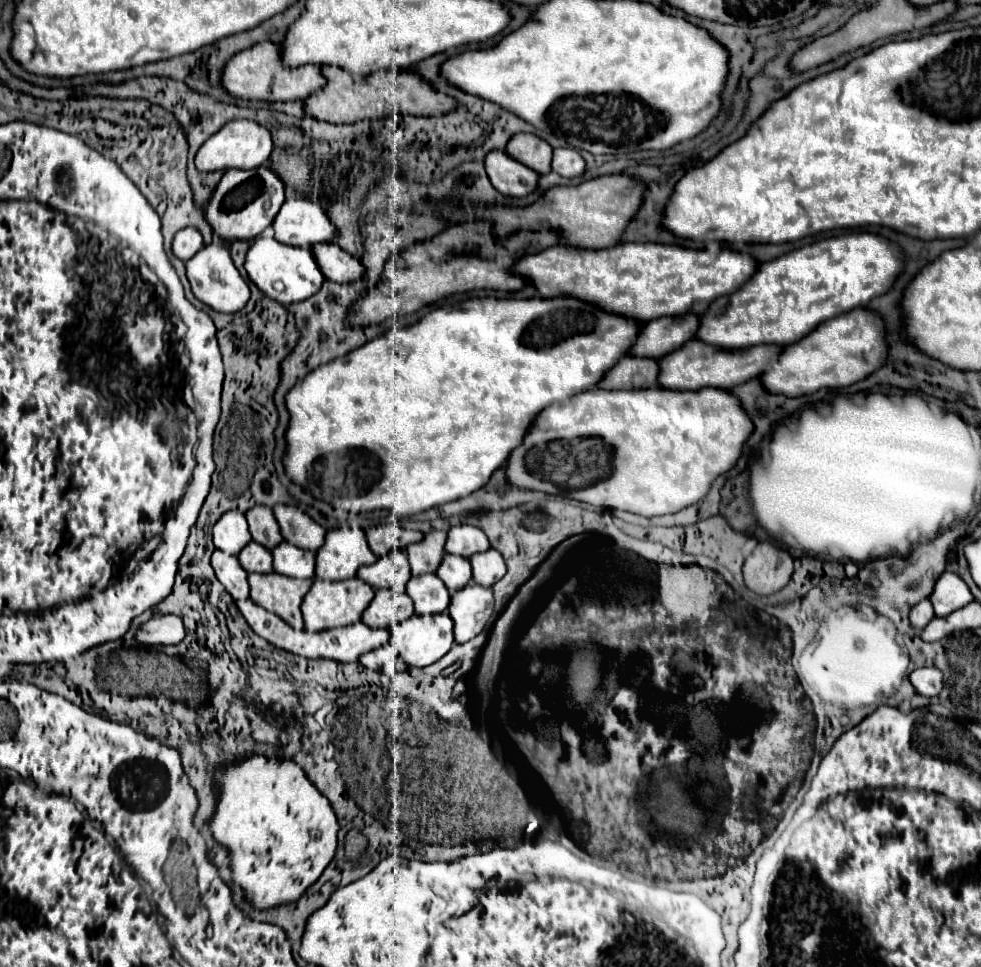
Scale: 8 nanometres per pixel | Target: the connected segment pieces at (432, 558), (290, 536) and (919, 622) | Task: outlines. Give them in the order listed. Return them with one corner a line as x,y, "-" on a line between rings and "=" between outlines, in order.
433,530
421,542
411,544
407,548
411,574
421,576
427,572
437,572
443,556
445,556
445,542
447,542
447,532
=
279,504
279,508
275,508
273,512
281,526
283,540
287,540
289,544
293,544
297,548
309,550
309,552
317,552
323,546
327,530
323,526
319,526
315,520
311,520
297,506
=
923,600
923,602
919,602
917,606
911,608
909,622
913,624
915,630
923,630
929,624
931,618
933,618
933,606
929,604
929,600

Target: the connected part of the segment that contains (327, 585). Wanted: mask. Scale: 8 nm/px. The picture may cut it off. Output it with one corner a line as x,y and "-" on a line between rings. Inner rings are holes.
317,578
313,582
311,590
307,592
307,596
303,600
303,606
301,606
303,620
305,620
305,630
321,632
321,630
337,628
337,626
355,624
355,622
361,620
361,614
369,606
373,596
375,596
373,588
359,578
343,580
343,582
323,582
321,578

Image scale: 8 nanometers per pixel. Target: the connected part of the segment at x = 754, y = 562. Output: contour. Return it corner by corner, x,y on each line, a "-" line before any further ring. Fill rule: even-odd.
759,542
743,566
747,588
759,596
771,596
785,588
791,574
793,558
771,542

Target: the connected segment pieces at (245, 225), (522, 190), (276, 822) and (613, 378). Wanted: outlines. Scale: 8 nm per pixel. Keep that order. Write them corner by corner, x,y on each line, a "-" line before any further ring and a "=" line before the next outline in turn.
267,166
253,168
249,172
229,170
223,174
221,182
213,190
213,196
205,204
203,216
211,226
213,238
221,242
233,240
251,242
257,234
261,234
267,226
271,226
273,216
277,216
283,200
285,200
285,184
=
493,150
485,156
485,170
491,184
505,196
519,198
531,194
537,188
537,172
517,164
501,150
=
251,754
241,760
217,766
209,776
209,788
215,794
217,806
209,818
209,830
217,844
229,852
229,870
233,884
239,886
243,898
255,910
269,910
297,902
305,890
317,882
327,864
335,858
339,824
329,800
309,782
301,766
291,758
267,758
=
623,356
613,368
605,372
597,388
603,390
641,390
657,386
657,360

